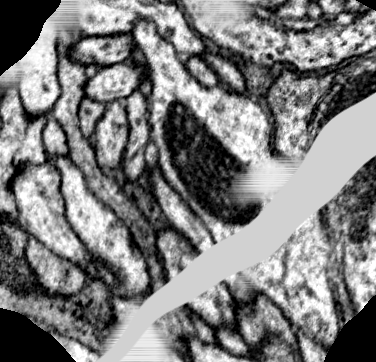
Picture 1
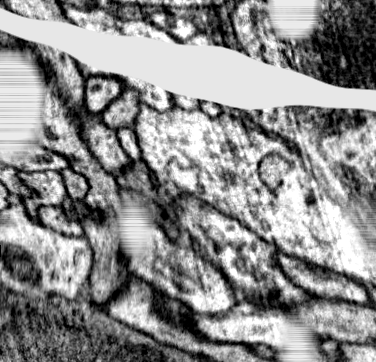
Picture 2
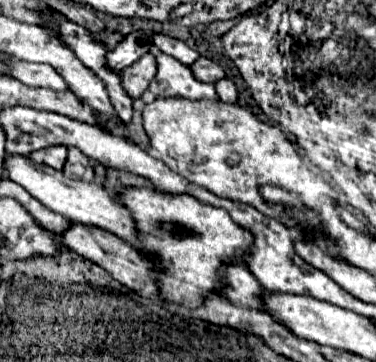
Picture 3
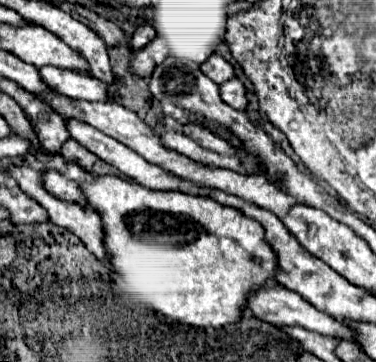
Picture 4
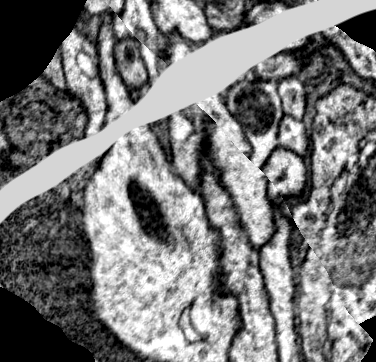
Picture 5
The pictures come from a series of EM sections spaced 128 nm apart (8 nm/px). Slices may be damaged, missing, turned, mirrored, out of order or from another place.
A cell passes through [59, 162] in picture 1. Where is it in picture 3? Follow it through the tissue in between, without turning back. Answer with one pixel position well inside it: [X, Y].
[311, 320]

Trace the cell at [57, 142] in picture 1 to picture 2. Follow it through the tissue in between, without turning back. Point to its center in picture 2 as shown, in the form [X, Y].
[50, 217]

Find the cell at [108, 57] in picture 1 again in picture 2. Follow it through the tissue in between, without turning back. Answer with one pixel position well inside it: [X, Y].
[100, 93]

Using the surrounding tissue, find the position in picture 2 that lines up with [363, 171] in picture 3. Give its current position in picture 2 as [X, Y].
[360, 184]

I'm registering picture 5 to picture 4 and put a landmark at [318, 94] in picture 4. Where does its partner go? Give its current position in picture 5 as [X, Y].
[348, 224]

